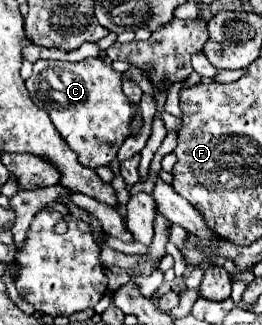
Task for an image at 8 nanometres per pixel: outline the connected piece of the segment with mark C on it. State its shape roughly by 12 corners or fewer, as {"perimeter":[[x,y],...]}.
{"perimeter":[[39,60],[25,84],[87,168],[133,134],[121,74]]}

